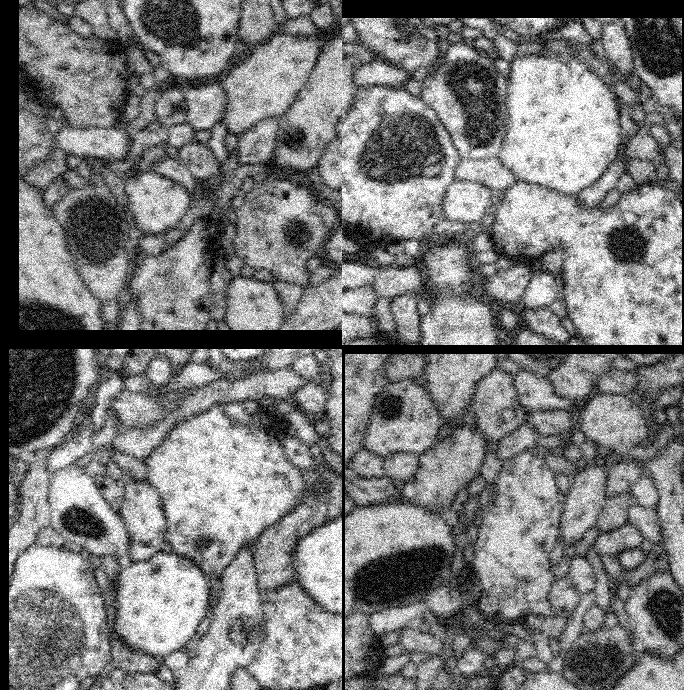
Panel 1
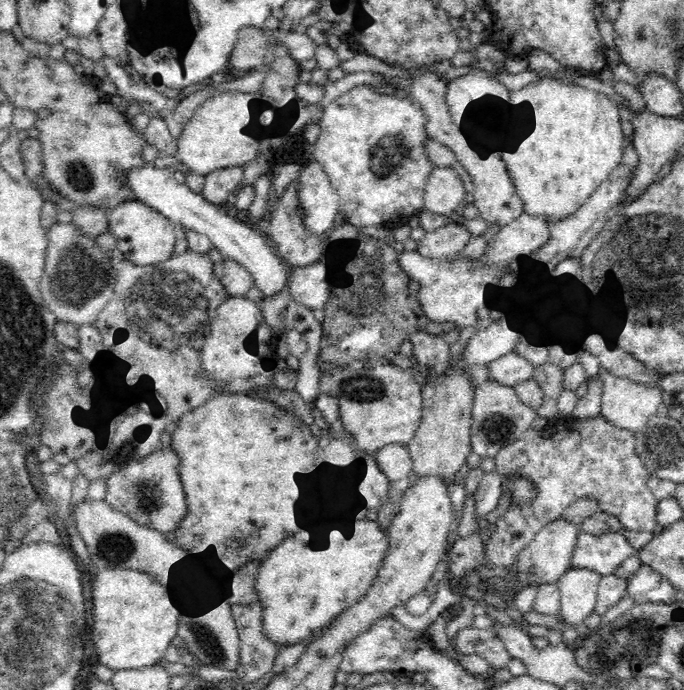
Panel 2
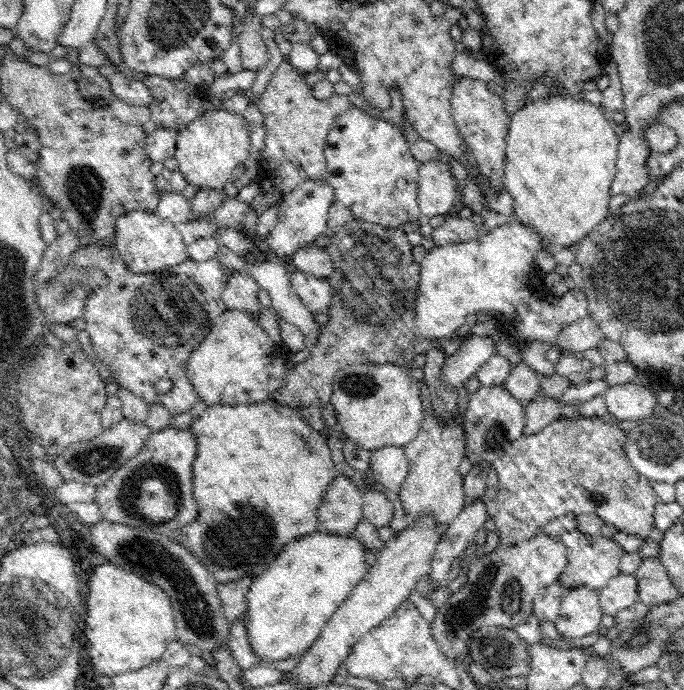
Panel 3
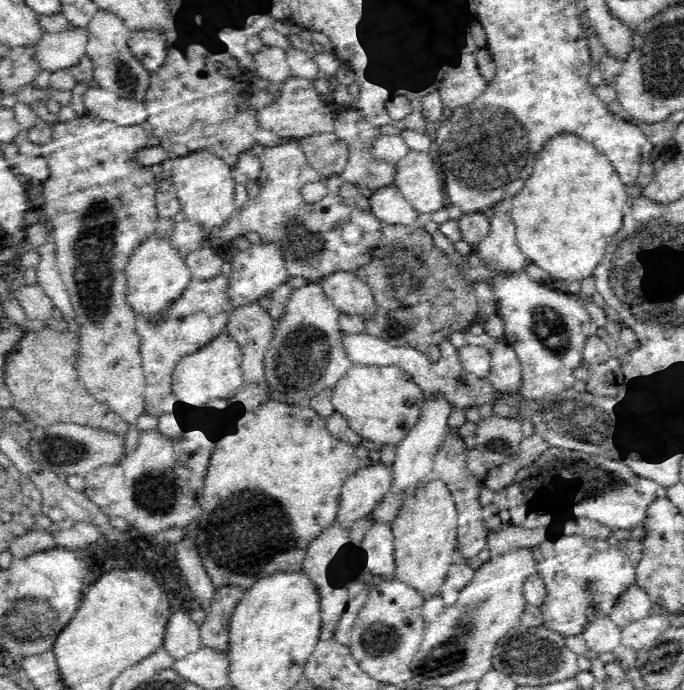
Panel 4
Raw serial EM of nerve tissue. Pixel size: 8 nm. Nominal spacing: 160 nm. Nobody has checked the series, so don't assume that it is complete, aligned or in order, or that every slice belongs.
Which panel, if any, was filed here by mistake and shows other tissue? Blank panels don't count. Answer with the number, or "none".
none

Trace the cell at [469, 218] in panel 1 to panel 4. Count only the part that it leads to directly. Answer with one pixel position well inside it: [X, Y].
[416, 177]

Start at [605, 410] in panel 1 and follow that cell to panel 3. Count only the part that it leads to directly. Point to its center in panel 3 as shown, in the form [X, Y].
[630, 402]

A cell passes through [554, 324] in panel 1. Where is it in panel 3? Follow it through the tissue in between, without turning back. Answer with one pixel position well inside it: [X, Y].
[583, 336]

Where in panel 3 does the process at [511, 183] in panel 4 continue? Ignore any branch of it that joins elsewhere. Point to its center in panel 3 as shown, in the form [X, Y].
[539, 33]

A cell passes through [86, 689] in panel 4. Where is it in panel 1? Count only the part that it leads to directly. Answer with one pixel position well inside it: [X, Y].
[161, 601]

